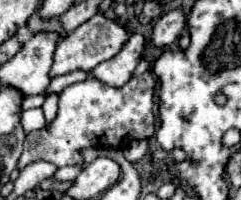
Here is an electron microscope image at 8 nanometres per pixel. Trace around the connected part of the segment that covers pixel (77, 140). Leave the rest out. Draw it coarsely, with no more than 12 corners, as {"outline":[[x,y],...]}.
{"outline":[[93,77],[65,87],[43,151],[83,163],[85,147],[125,149],[155,135],[155,79],[123,87]]}

